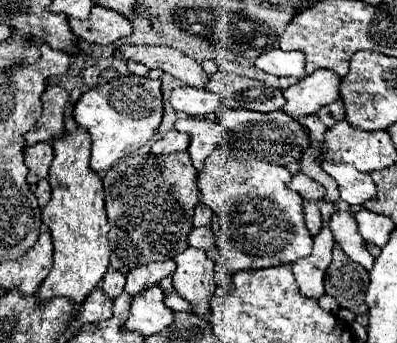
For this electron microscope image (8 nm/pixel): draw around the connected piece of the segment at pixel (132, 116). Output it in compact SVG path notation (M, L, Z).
M117 76L111 82L85 92L73 108L73 118L79 128L87 128L91 136L91 160L93 172L109 170L119 158L137 152L155 134L161 124L161 80L139 76Z

